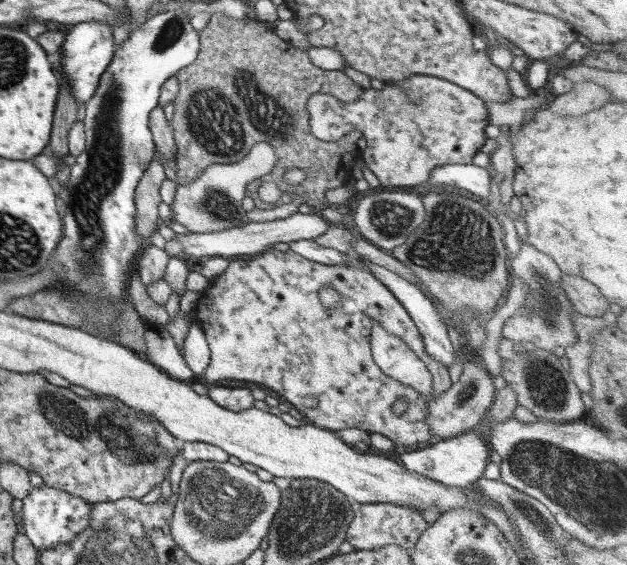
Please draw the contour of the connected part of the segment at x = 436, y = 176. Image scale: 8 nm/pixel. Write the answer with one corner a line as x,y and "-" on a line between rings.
473,164
464,165
443,165
435,167
431,171
427,180
427,186
455,186
455,188
463,188
467,192
472,192
474,196
480,196
485,200
489,200
489,180
490,173
485,167
479,167

